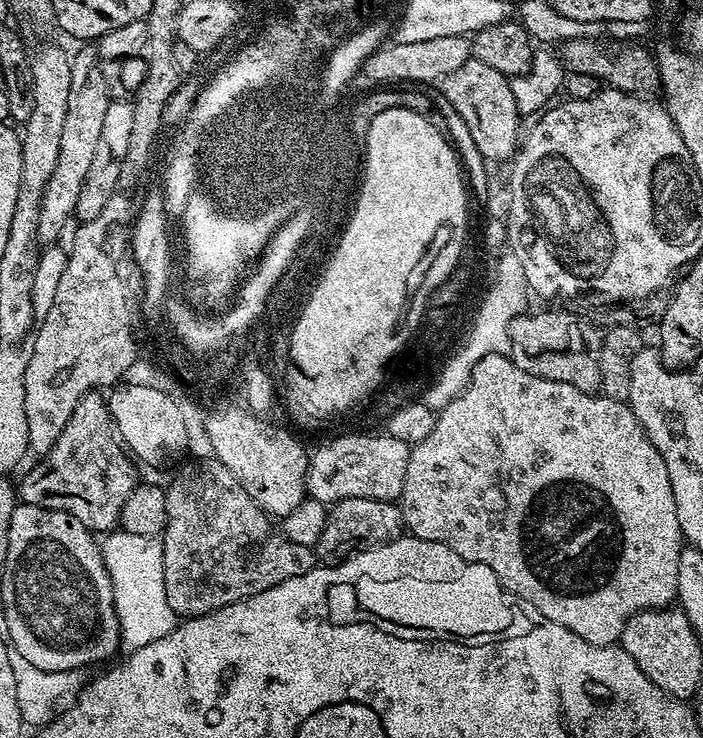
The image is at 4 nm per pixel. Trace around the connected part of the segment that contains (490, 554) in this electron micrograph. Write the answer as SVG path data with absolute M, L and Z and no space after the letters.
M492 353L477 362L472 370L469 385L438 412L434 428L430 431L430 434L418 443L411 445L408 461L406 462L406 482L402 486L402 494L398 503L400 513L404 515L404 527L411 535L430 542L438 542L442 546L450 546L450 550L454 550L454 554L458 554L463 560L469 560L472 564L490 566L490 570L494 570L498 582L506 591L514 593L515 596L526 602L530 602L530 606L534 606L539 612L546 614L546 618L550 618L550 622L558 622L558 626L566 626L566 630L574 630L574 634L578 634L578 638L582 638L594 646L615 645L619 641L626 622L634 614L648 612L651 608L667 608L676 600L678 554L685 543L685 539L678 526L678 510L674 506L674 490L670 486L670 474L666 474L666 462L662 462L662 454L658 454L658 450L654 450L650 438L645 434L644 428L638 422L636 415L632 413L631 407L622 400L611 400L609 396L603 394L583 392L574 386L566 386L566 382L554 382L546 378L538 378L534 374L526 374L526 370L518 370L516 363L507 355Z

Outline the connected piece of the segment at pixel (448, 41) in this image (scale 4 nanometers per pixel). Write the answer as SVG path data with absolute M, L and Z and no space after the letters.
M468 36L435 38L428 42L389 42L365 61L362 76L373 80L376 86L428 86L424 84L443 80L446 74L454 74L458 66L471 59L472 41Z

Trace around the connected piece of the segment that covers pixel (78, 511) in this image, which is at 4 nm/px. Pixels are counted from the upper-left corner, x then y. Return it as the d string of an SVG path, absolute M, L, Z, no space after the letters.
M99 391L86 393L78 402L78 406L74 406L74 414L70 414L70 422L66 422L58 442L54 442L48 455L37 464L40 465L30 469L25 474L24 481L18 484L19 499L26 504L74 514L74 518L78 518L82 526L92 529L96 534L107 534L119 525L122 506L126 505L126 498L130 498L138 483L137 465L122 447L114 431L107 399Z

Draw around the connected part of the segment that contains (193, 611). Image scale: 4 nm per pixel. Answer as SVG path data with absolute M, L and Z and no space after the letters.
M207 459L192 460L189 464L182 465L177 470L176 477L166 484L168 521L162 533L162 570L166 602L170 602L170 610L174 610L180 618L210 614L221 606L222 599L227 599L229 603L243 602L250 591L254 594L269 592L286 582L286 578L298 578L298 574L306 574L318 564L315 551L287 540L278 531L277 525L276 528L272 525L275 524L273 517L252 501L250 494L242 490L242 482L238 482L238 478L234 478L234 474L230 474L230 470L226 470L220 460Z

